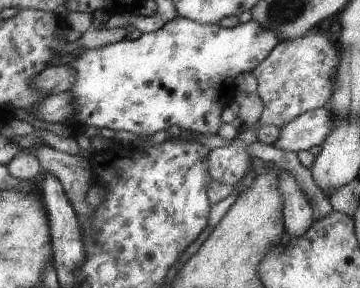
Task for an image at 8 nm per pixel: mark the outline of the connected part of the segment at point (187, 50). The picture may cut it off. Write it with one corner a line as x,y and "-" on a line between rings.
176,16
171,21
167,21
167,23
160,29
157,29
157,31
142,34
139,39
133,39
133,41
122,39
117,43
99,46
94,49
85,49
83,47
83,49
81,49
82,52
73,58
70,63
67,63
67,65
71,65
73,71
75,71
75,81
73,81
73,85
67,89
67,91
71,93
71,97
73,97
73,115
64,123
70,126
77,135
83,134
85,129
91,126
99,129
111,129
114,132
127,131
140,137
153,135
155,131
167,130
169,127
177,127
179,132
180,128
182,128
203,135
206,133
215,135
222,125
220,114
223,107
232,102
237,94
234,83
235,77
241,73
250,72
251,69
255,69
255,67
275,48
278,42
279,37
275,35
275,31
265,29
261,27
261,25
257,25
253,20
247,21
247,23
240,23
233,28
221,28
218,24
201,24

